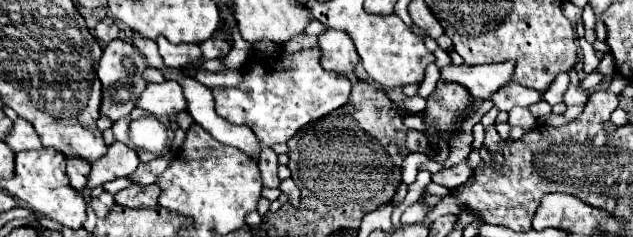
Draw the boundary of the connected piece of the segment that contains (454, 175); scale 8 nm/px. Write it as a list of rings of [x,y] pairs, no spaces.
[[[462,162],[458,166],[454,166],[454,168],[448,168],[448,170],[442,170],[442,172],[432,174],[432,182],[440,184],[446,190],[456,190],[464,182],[468,182],[470,176],[472,176],[472,170],[466,166],[466,162]]]

